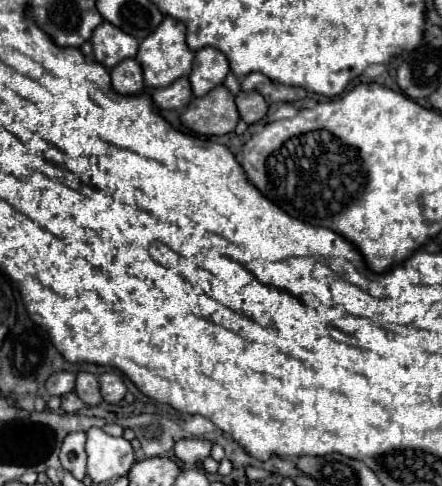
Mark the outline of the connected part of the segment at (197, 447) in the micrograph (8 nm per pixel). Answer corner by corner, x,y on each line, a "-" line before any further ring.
188,438
188,440
178,440
174,444
174,454
178,460
182,460
184,464
196,466
198,462
202,462
206,456
210,456
210,448
212,442
208,440
200,440
200,438

